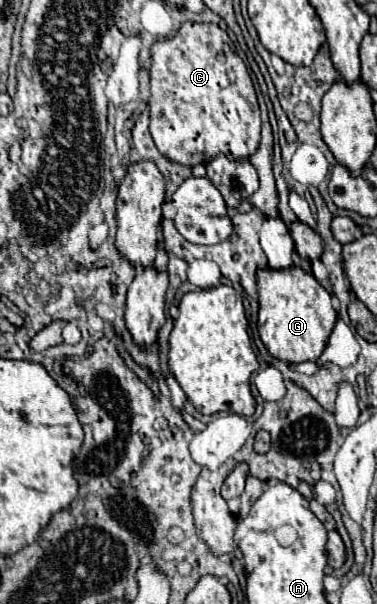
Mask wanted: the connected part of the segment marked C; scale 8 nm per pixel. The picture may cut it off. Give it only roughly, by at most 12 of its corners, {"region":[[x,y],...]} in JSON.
{"region":[[218,24],[152,44],[150,134],[166,158],[248,158],[252,78]]}

